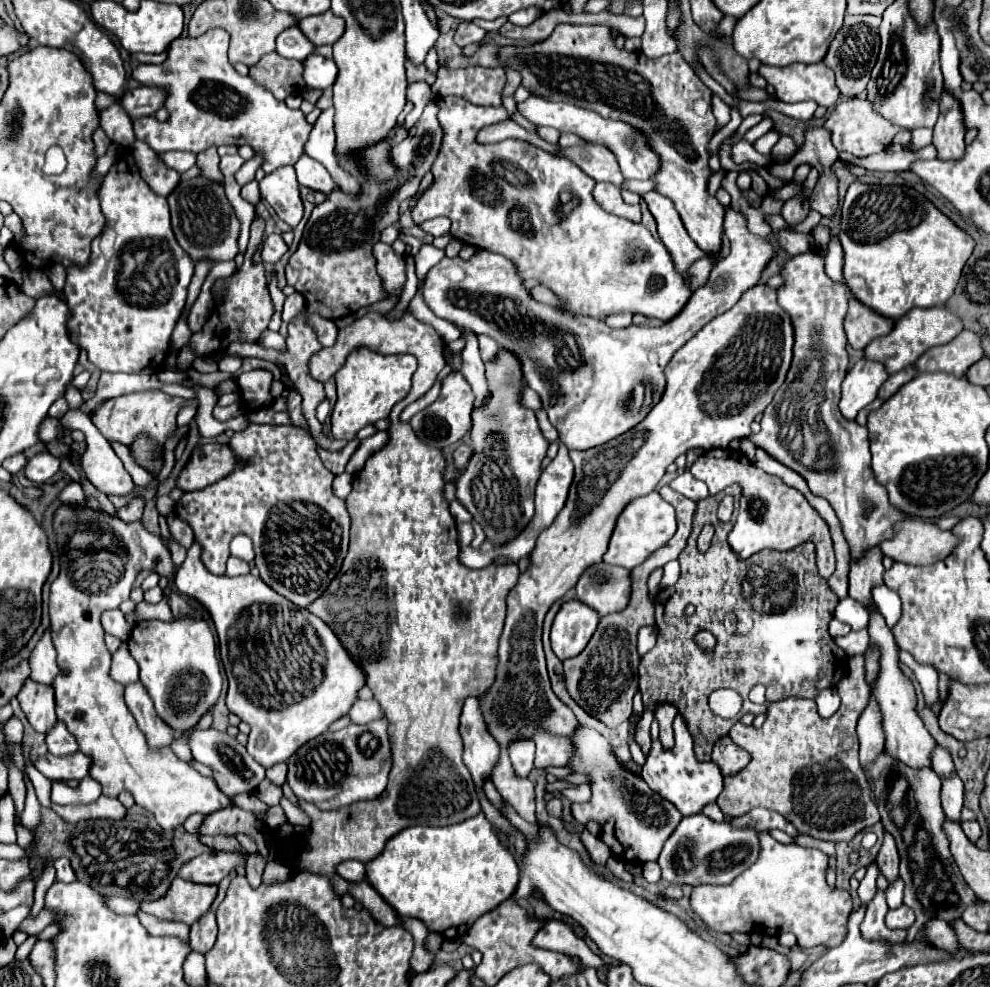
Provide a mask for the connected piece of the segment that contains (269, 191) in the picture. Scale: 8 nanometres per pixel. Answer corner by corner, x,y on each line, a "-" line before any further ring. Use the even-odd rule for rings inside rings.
280,167
260,181
260,195
272,205
276,215
292,229
302,219
302,199
294,167

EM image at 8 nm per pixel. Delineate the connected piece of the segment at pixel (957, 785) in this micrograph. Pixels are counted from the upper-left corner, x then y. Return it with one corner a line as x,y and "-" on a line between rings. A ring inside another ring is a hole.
954,775
952,779
942,779
944,787
942,787
942,803
944,803
944,811
946,817
954,823
962,823
960,819
960,811
962,811
962,781
958,775

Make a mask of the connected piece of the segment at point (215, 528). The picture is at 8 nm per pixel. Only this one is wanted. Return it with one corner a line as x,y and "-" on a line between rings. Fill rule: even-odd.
251,423
244,431
234,433
230,447
240,457
234,473
202,491
184,493
174,511
192,527
194,539
202,545
202,561
210,573
225,574
226,562
230,556
230,541
238,533
244,533
254,539
256,567
260,571
260,577
292,603
308,607
328,589
330,581
338,575
348,551
350,515
346,509
346,501
338,499
332,491
334,475
322,465
316,451
316,441
304,427
-
292,501
316,505
278,505

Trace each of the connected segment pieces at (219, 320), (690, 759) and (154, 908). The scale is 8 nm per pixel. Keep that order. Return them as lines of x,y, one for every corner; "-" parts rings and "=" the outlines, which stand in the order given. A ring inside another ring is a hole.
254,219
252,227
250,227
250,243
248,243
248,251
246,251
246,259
244,265
238,273
234,273
228,279
220,279
214,283
212,291
222,291
224,297
222,301
214,307
214,313
210,315
210,319
206,321
204,329
200,333
194,333
190,339
190,347
200,355
212,355
218,351
226,351
226,347
234,341
248,341
254,343
262,331
268,327
272,315
274,315
274,303
270,299
268,287
266,287
266,269
264,263
256,263
252,261
252,255
256,251
256,245
262,241
264,235
264,221
262,219
=
676,715
674,723
674,737
676,737
676,747
672,751
664,749
658,739
652,741
652,749
648,753
646,765
642,767
642,779
648,783
648,787
658,793
660,797
668,799
678,807
682,815
696,815
702,811
702,807
710,801
716,801
716,797
722,793
722,773
714,761
698,761
692,749
692,735
686,729
686,723
682,715
=
174,879
164,897
154,901
142,901
140,909
164,921
178,921
190,925
204,911
210,909
218,887
216,885
194,885
184,879

